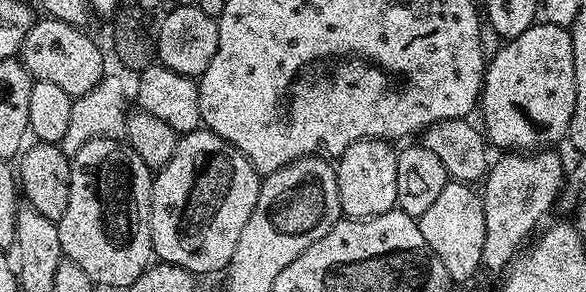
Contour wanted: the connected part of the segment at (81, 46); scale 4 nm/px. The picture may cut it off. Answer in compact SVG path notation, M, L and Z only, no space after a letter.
M40 17L23 41L21 61L27 73L35 82L57 84L57 88L62 88L72 100L92 92L94 86L102 81L105 69L103 50L87 32L86 29L70 26L56 18Z

